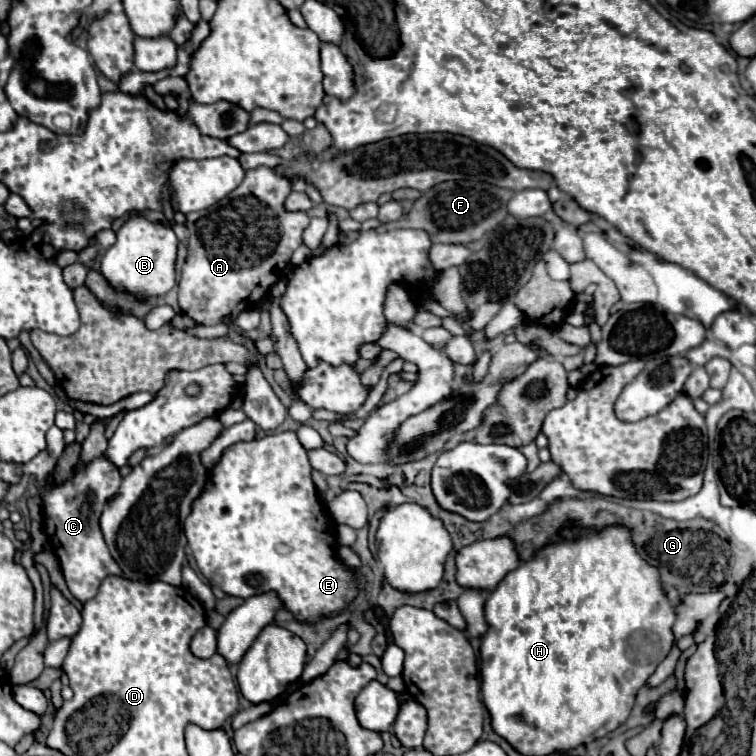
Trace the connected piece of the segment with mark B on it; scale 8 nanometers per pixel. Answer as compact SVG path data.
M132 215L116 231L116 243L102 257L100 271L114 289L138 293L148 301L156 301L156 297L168 293L176 283L176 249L178 239L170 227L162 221L148 221L142 215Z

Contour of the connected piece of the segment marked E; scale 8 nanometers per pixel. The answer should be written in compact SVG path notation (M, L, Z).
M294 431L232 445L208 475L210 479L202 495L194 501L184 531L198 567L212 587L242 599L278 591L284 605L294 611L296 619L306 623L314 623L322 615L344 609L344 605L356 597L358 575L348 571L334 555L336 535L330 529L330 513L318 499L306 449L300 445Z

